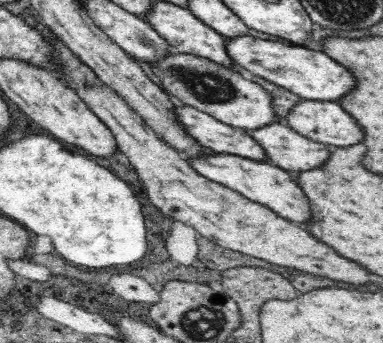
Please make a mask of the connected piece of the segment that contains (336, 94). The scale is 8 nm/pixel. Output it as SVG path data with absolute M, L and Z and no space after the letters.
M247 34L228 38L227 53L235 65L284 87L303 99L337 102L356 84L356 78L343 64L337 63L326 53L312 51L304 46L284 45L283 42L255 38Z

